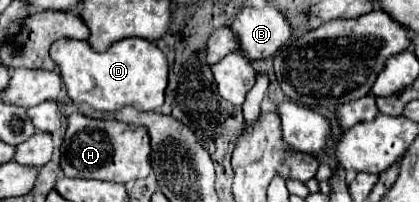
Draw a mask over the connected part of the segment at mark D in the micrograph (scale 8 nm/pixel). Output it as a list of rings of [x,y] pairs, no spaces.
[[[125,38],[107,52],[95,52],[87,40],[57,40],[51,58],[59,64],[67,94],[75,102],[87,102],[99,112],[119,112],[125,106],[137,110],[159,110],[165,100],[169,64],[165,54],[145,38]]]

